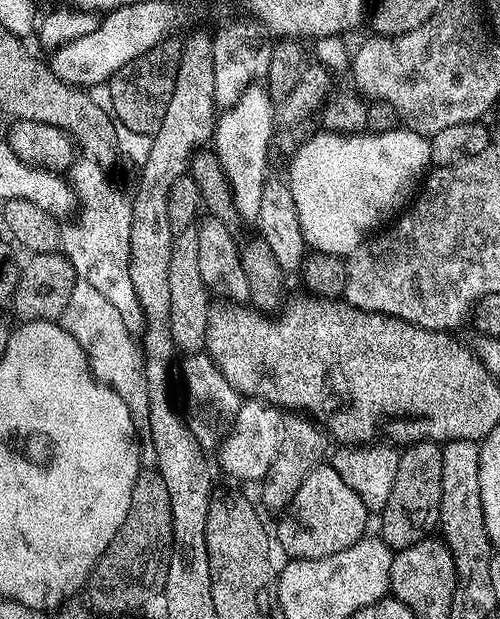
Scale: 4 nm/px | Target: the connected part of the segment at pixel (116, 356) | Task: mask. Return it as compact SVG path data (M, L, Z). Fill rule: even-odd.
M77 279L74 290L70 294L70 302L66 302L66 310L58 323L60 327L68 331L70 338L74 338L74 342L78 342L78 346L82 346L92 367L92 375L97 380L103 381L104 384L108 384L116 391L118 398L122 398L122 402L126 402L126 410L130 410L130 418L134 422L136 439L140 442L140 470L141 472L155 472L158 454L154 454L154 434L150 434L150 386L146 386L144 353L134 334L126 330L121 316L118 315L118 310L114 310L114 305L99 290L94 290L94 286L90 286L90 282L81 279Z

